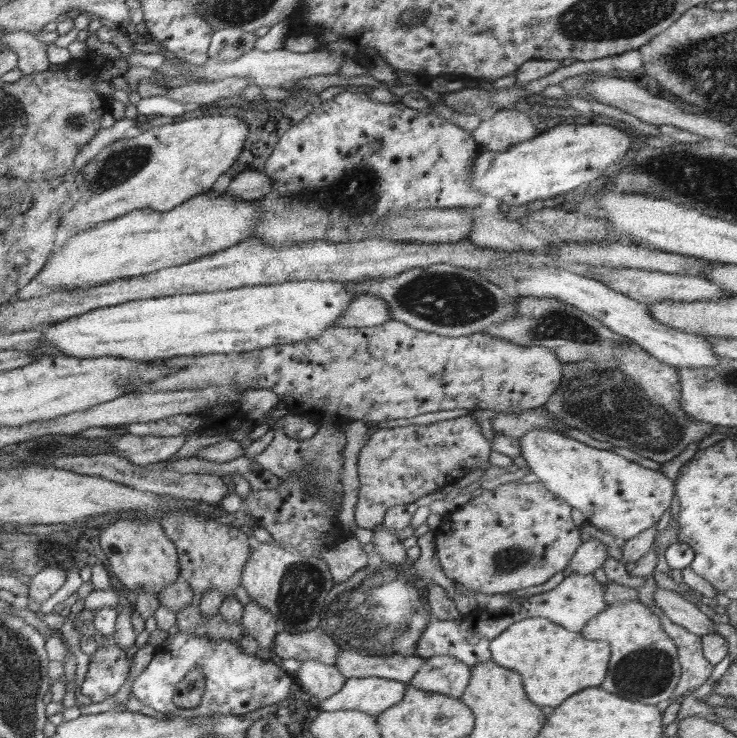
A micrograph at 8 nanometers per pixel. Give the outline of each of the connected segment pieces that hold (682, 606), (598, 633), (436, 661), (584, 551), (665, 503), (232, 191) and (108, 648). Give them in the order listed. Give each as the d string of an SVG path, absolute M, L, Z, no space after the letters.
M658 588L654 592L654 603L666 613L666 616L674 624L686 628L692 634L700 637L718 634L716 633L716 625L706 614L672 590Z
M639 601L610 604L591 618L579 634L589 640L606 642L611 648L608 674L601 684L604 690L646 705L670 701L681 675L677 648L662 629L658 616L646 604Z
M437 656L425 659L425 663L414 672L407 684L460 700L469 680L469 666L451 656Z
M590 537L576 549L568 568L576 574L594 574L604 565L609 557L606 545L594 537Z
M534 429L519 438L521 456L526 460L531 472L556 497L562 498L572 508L578 508L586 515L588 523L604 533L614 536L620 543L637 536L643 530L654 526L664 511L670 506L675 494L675 482L668 479L661 470L646 468L609 450L596 449L561 432L550 429Z
M246 170L233 178L232 183L221 195L228 195L241 201L255 202L257 199L266 196L273 189L273 182L266 173Z
M105 636L104 643L89 658L85 680L79 687L92 703L104 702L116 694L131 671L131 661L126 657L126 651L116 646L113 636Z

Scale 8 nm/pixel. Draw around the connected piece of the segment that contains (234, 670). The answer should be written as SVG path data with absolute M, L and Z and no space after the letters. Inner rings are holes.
M179 631L156 647L148 666L134 679L131 693L143 707L152 708L156 714L161 713L169 717L206 718L218 714L242 716L286 699L293 680L294 676L276 662L255 657L253 652L249 653L232 642L212 642L208 638L198 638ZM195 666L199 666L205 676L201 702L194 709L181 709L174 704L173 694L176 685L194 670Z

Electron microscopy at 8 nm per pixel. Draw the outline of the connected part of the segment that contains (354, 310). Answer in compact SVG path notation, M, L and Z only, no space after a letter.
M356 295L335 326L370 327L378 326L391 319L387 304L374 295Z

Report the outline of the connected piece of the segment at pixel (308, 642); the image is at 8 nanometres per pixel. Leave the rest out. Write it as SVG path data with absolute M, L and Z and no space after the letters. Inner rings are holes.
M319 626L310 632L288 634L286 630L279 632L274 638L272 654L281 659L317 660L322 664L334 665L340 647Z

